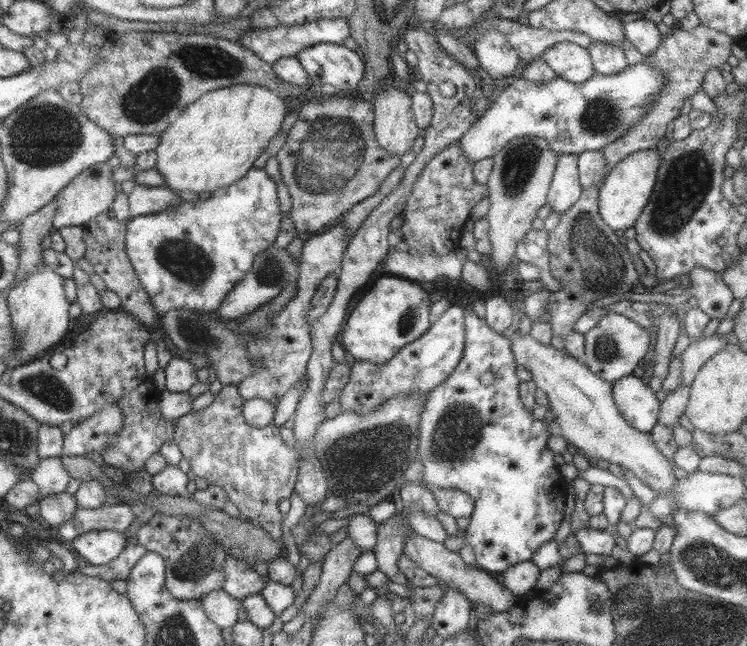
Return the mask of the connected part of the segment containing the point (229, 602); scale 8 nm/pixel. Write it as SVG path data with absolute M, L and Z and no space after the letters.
M214 590L199 598L207 618L220 629L232 627L237 622L240 601L231 598L224 590Z

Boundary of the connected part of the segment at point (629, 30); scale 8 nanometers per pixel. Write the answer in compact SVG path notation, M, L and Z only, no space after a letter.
M641 15L626 17L623 31L624 38L631 42L644 58L651 56L663 39L656 25Z

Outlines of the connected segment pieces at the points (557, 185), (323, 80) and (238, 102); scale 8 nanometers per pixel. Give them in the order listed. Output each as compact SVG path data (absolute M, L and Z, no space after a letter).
M577 154L558 155L554 173L548 186L546 204L550 212L563 214L580 197Z
M319 42L295 52L297 61L307 73L308 86L331 84L339 94L351 92L364 73L364 63L354 50L343 45Z
M237 83L203 93L187 105L181 114L163 131L153 150L156 154L155 169L165 179L165 186L173 192L209 192L229 186L253 166L253 161L263 154L269 141L280 132L281 121L289 106L287 101L265 87L253 83Z

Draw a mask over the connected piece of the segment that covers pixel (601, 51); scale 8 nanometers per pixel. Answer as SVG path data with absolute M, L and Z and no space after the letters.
M591 41L587 52L594 72L603 76L619 74L628 65L621 46Z

